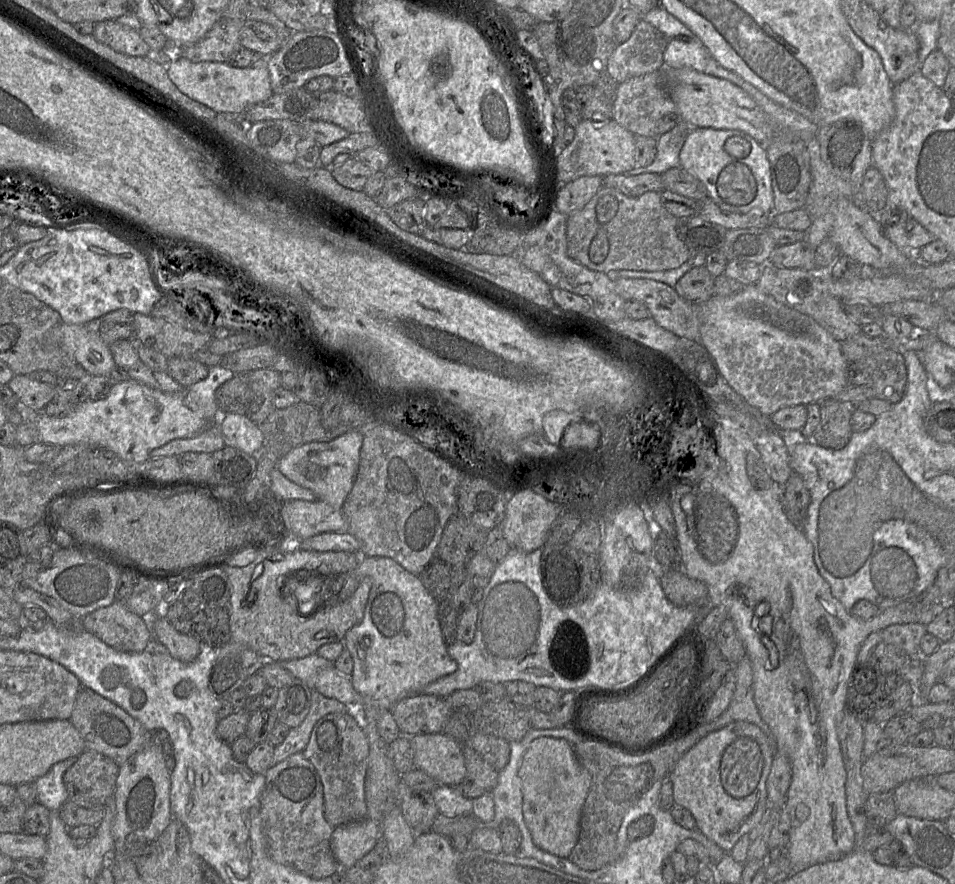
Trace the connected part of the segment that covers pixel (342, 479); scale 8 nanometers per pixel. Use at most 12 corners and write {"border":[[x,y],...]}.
{"border":[[363,434],[305,443],[276,468],[342,510]]}

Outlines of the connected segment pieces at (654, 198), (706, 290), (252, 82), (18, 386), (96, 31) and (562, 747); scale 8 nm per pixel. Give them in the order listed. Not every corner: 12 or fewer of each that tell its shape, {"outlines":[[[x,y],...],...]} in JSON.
{"outlines":[[[602,185],[567,216],[587,268],[664,271],[687,262],[661,192]],[[693,267],[674,286],[678,295],[702,303],[714,295],[714,277]],[[175,57],[183,94],[243,115],[274,94],[267,57],[245,68]],[[30,375],[7,384],[27,408],[42,411],[55,387]],[[116,20],[94,24],[92,35],[113,50],[146,57],[139,31]],[[562,738],[534,739],[519,777],[534,843],[569,857],[591,776]]]}

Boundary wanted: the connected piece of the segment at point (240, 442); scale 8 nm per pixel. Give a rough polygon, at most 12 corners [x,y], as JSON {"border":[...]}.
{"border":[[244,414],[219,416],[226,446],[255,455],[263,446],[259,425]]}

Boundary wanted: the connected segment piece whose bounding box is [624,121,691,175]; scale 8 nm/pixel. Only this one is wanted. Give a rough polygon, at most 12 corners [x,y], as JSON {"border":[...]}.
{"border":[[680,121],[658,135],[653,162],[624,174],[656,173],[680,167],[679,154],[690,129]]}

